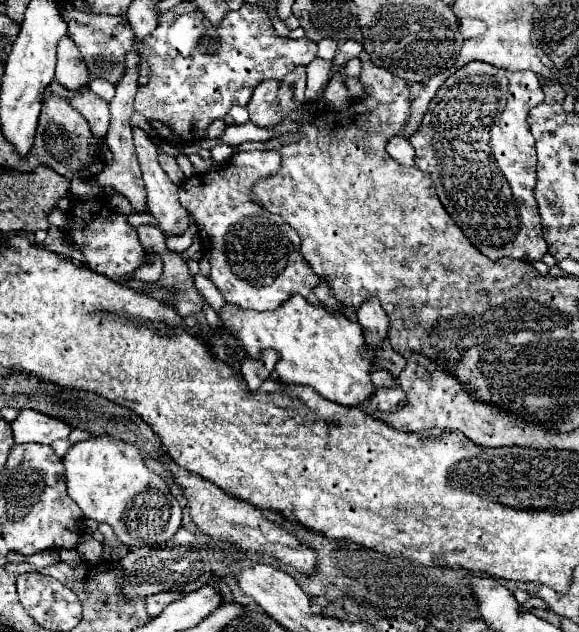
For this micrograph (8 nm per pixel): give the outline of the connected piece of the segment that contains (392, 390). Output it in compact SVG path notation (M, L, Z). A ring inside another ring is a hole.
M386 386L374 390L374 394L368 400L368 406L372 410L394 410L402 402L404 402L404 392L396 386Z

